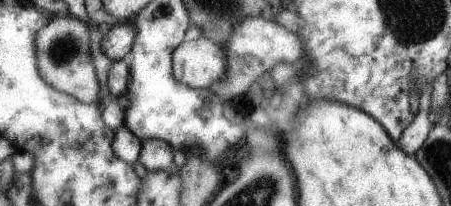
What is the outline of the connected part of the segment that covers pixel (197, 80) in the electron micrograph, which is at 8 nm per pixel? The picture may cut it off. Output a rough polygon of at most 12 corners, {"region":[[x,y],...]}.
{"region":[[206,35],[174,51],[174,74],[192,88],[225,79],[223,46]]}

